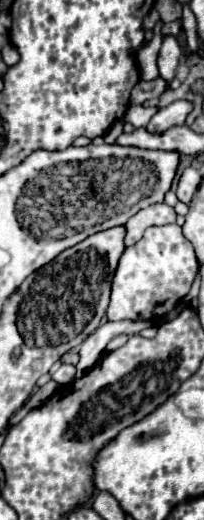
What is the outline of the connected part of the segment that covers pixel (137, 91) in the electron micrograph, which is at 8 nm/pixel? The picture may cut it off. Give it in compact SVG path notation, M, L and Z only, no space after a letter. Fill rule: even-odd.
M161 77L152 81L140 80L131 93L131 105L143 105L145 101L157 99L167 88L167 83Z

